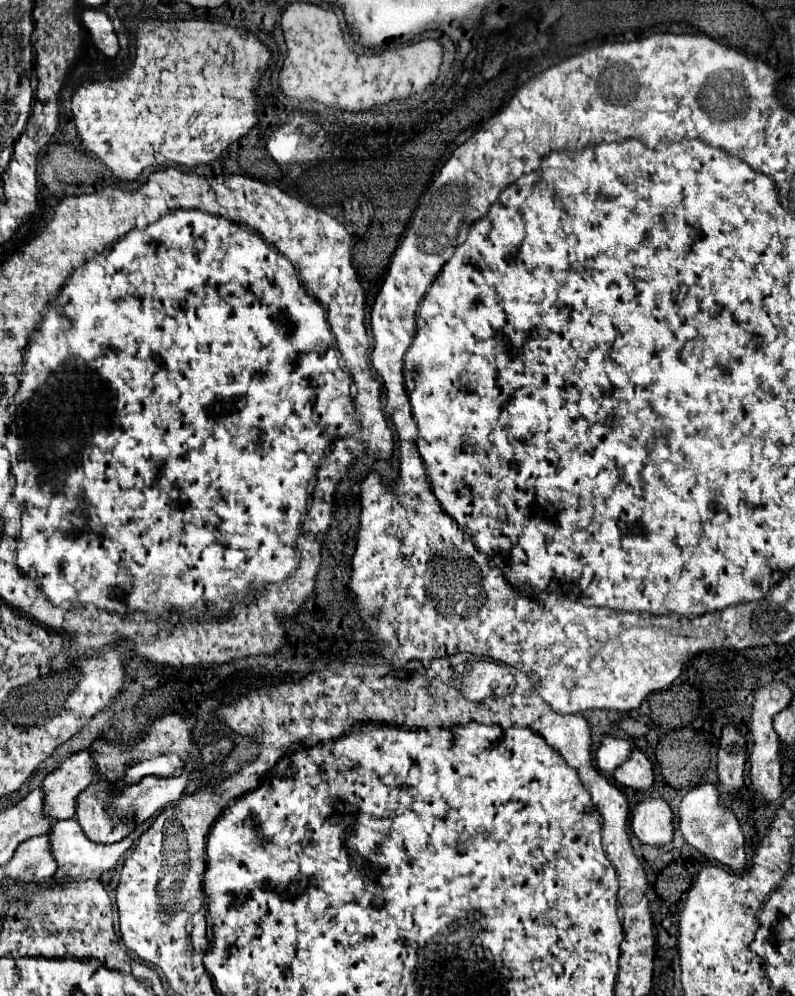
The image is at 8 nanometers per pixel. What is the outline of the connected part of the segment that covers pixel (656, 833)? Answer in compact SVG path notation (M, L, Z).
M646 797L632 813L632 831L646 845L666 845L674 837L674 813L664 799Z

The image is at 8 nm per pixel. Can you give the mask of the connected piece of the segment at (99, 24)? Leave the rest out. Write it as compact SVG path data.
M86 9L82 13L82 23L88 29L94 45L110 59L118 55L118 39L112 29L112 21L100 9Z

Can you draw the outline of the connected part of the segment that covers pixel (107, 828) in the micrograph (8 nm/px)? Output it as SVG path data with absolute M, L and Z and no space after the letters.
M88 785L76 799L76 821L94 843L116 843L134 831L132 821L108 817L106 785Z

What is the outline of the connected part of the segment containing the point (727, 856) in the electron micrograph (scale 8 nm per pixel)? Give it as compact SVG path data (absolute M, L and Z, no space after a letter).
M704 783L688 791L688 795L680 803L680 831L690 847L706 855L708 859L716 859L724 867L732 871L742 871L746 867L744 853L744 835L734 813L728 807L722 807L718 797L718 787Z

